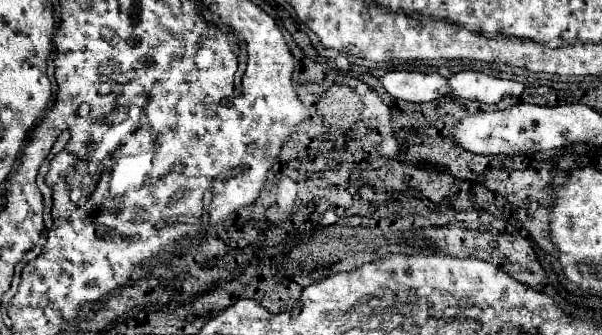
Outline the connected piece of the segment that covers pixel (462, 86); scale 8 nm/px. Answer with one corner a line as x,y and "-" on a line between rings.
460,71
448,79
450,91
460,99
470,99
478,103
498,103
504,97
520,97
524,83
504,81
476,71

